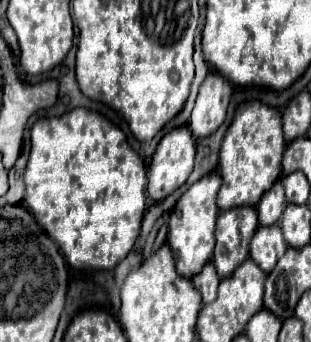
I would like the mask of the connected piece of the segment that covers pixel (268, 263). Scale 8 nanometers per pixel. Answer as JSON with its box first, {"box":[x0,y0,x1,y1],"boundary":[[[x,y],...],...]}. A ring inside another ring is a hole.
{"box":[250,224,288,272],"boundary":[[[272,224],[268,228],[260,226],[250,242],[250,258],[256,260],[256,264],[264,272],[270,272],[280,260],[280,256],[286,252],[286,248],[288,246],[282,238],[282,228],[278,224]]]}

